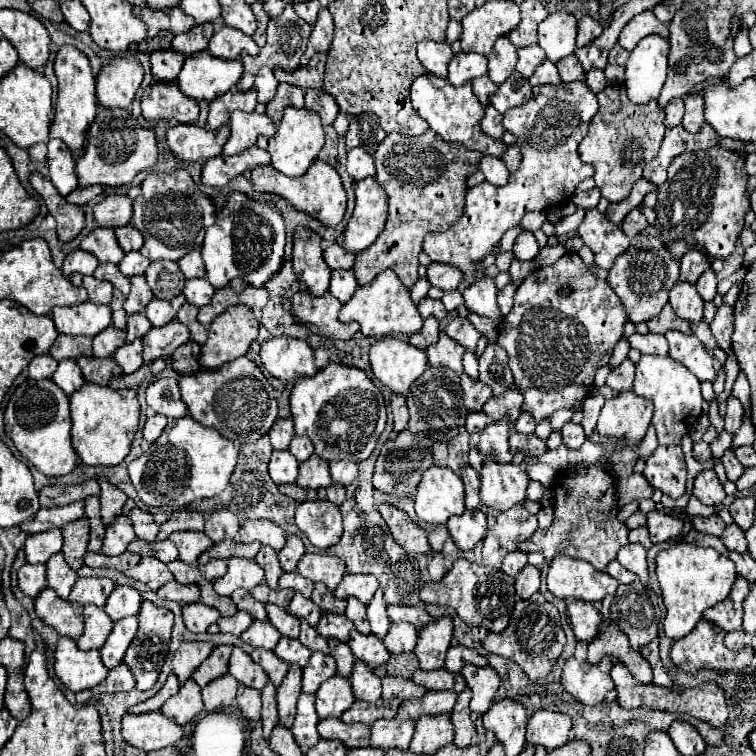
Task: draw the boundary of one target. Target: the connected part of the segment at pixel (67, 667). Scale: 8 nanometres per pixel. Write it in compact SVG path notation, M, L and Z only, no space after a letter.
M61 636L55 648L55 674L71 692L81 692L105 680L107 668L99 650L79 650L73 638Z

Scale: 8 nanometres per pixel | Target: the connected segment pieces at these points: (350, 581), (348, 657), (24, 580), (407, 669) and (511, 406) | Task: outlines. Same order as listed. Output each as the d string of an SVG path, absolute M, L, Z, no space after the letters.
M345 574L341 584L335 590L335 596L337 598L355 596L363 604L369 604L369 600L373 598L377 586L379 586L379 582L375 580L375 576L369 576L369 574Z
M329 640L329 648L331 648L331 656L335 658L337 662L337 674L349 678L351 672L353 672L353 664L355 664L355 656L353 652L349 650L349 646L341 640Z
M23 564L19 568L19 588L31 596L37 598L39 592L47 586L47 566L45 564Z
M401 652L399 656L391 656L387 660L385 666L379 668L379 676L391 674L391 676L407 676L411 678L411 674L419 668L419 660L415 660L413 652Z
M511 386L507 388L507 392L503 392L503 396L491 396L491 400L487 400L487 404L483 406L483 412L491 418L491 420L499 420L501 416L509 416L511 426L517 420L519 412L523 406L523 394Z

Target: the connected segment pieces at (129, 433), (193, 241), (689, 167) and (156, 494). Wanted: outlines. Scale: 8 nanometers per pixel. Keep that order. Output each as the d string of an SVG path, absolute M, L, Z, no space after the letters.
M63 360L59 362L59 368L55 370L53 378L51 378L65 394L69 396L71 402L71 420L73 420L73 428L71 428L71 438L73 438L73 448L79 454L81 462L87 466L117 466L123 462L123 458L129 454L131 450L131 442L135 438L135 432L139 428L139 400L133 388L121 388L121 390L113 390L109 386L97 386L97 384L87 384L83 380L83 374L79 372L79 366L75 364L75 360Z
M175 170L171 174L149 172L141 184L141 194L133 202L133 218L131 218L133 226L127 224L123 228L117 228L115 234L123 252L139 250L143 246L139 252L151 262L155 260L177 262L187 252L201 248L205 230L213 222L215 222L215 204L203 196L203 192L195 186L187 170Z
M723 148L707 152L683 152L669 166L669 178L657 188L657 220L661 242L675 258L681 258L689 248L703 248L711 258L727 258L743 230L745 214L751 210L747 192L745 158Z
M189 414L179 420L169 420L169 424L165 416L149 416L143 426L143 438L153 444L143 456L129 464L129 478L147 506L169 510L183 508L195 500L221 494L229 484L239 448L231 444L231 440L223 438L215 428L191 420Z

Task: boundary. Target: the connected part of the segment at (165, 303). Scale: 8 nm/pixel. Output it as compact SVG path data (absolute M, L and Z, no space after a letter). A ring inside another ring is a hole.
M153 298L153 300L147 304L147 308L145 308L145 316L149 318L149 322L151 322L153 326L163 326L163 324L167 324L167 322L171 322L171 320L175 318L179 306L181 306L181 304L177 304L175 300L169 302L169 300Z

